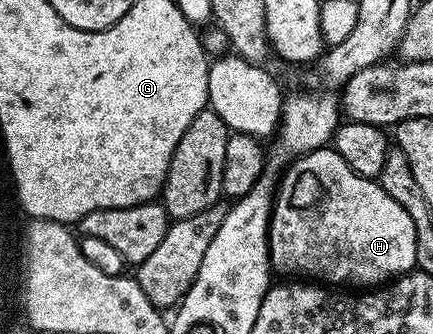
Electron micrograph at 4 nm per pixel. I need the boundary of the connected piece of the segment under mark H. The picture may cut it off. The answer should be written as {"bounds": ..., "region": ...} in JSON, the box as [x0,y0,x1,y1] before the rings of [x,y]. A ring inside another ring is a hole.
{"bounds":[271,147,417,287],"region":[[[324,147],[307,153],[304,157],[297,157],[287,166],[279,183],[279,192],[275,195],[275,205],[271,208],[271,267],[276,274],[292,273],[290,276],[295,279],[314,279],[319,283],[326,283],[331,287],[375,287],[380,283],[390,282],[392,279],[402,277],[416,268],[415,256],[417,255],[417,235],[413,219],[409,219],[409,211],[397,203],[379,185],[378,180],[370,177],[363,177],[354,173],[341,159],[341,155],[335,152],[334,148]]]}

